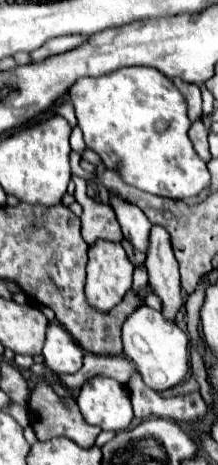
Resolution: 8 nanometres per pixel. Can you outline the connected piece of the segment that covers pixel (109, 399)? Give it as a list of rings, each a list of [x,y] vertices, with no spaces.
[[[97,376],[79,392],[77,404],[87,424],[99,426],[101,430],[121,432],[133,422],[133,408],[129,392],[123,384],[113,378]]]

